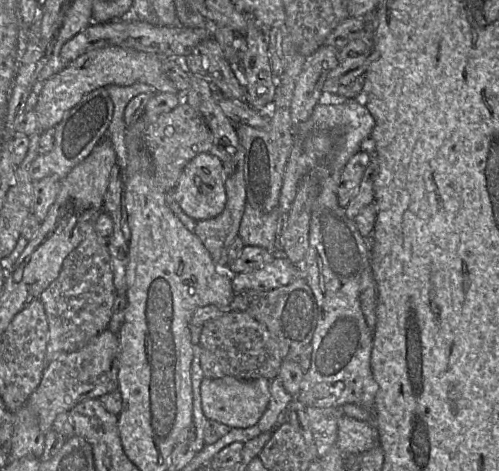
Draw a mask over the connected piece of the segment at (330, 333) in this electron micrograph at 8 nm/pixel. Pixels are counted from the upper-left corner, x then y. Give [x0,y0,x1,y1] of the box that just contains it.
[295,97,378,426]

